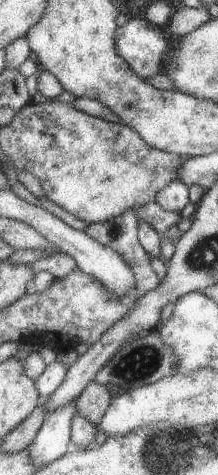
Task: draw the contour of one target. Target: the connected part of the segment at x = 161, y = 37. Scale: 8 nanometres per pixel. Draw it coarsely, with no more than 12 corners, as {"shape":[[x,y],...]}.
{"shape":[[129,17],[114,36],[139,77],[163,70],[167,35]]}

